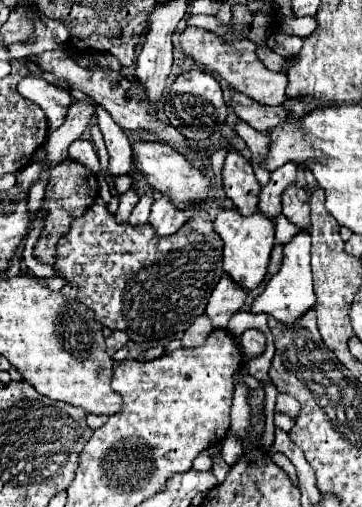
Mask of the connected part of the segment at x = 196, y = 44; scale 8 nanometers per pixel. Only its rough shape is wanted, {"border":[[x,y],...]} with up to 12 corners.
{"border":[[187,27],[181,49],[261,105],[283,105],[269,71],[247,35]]}

